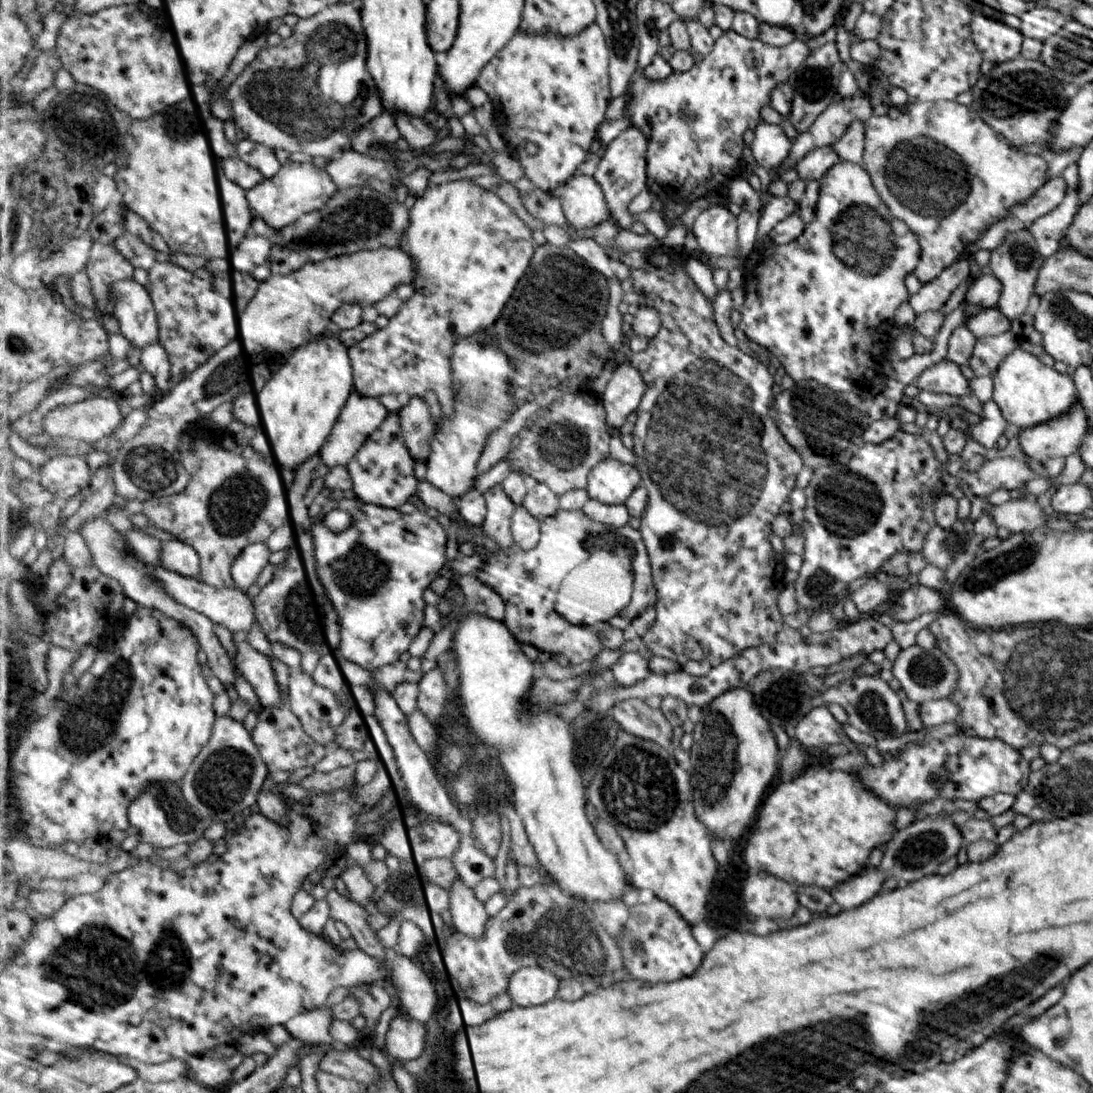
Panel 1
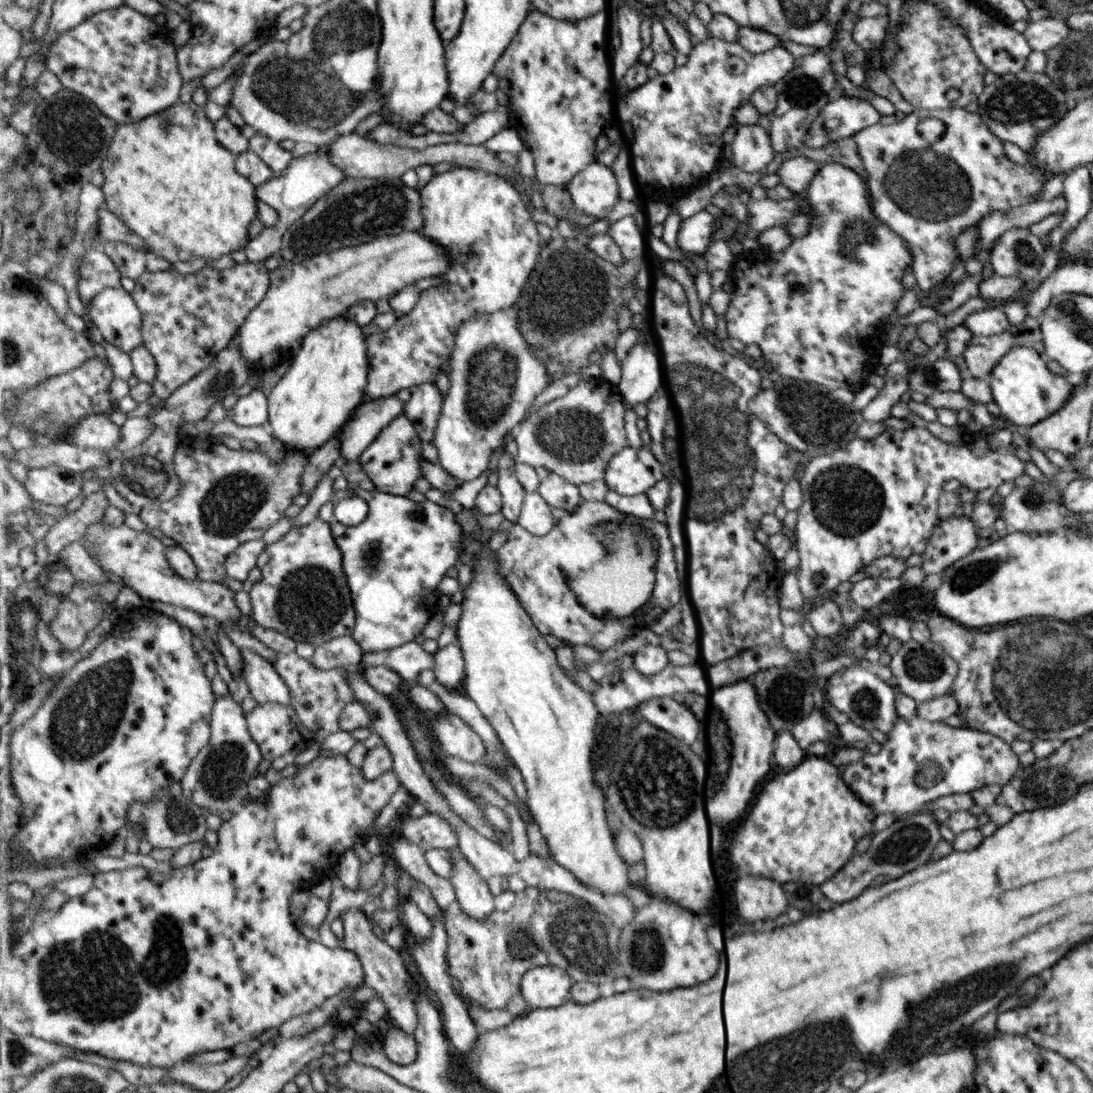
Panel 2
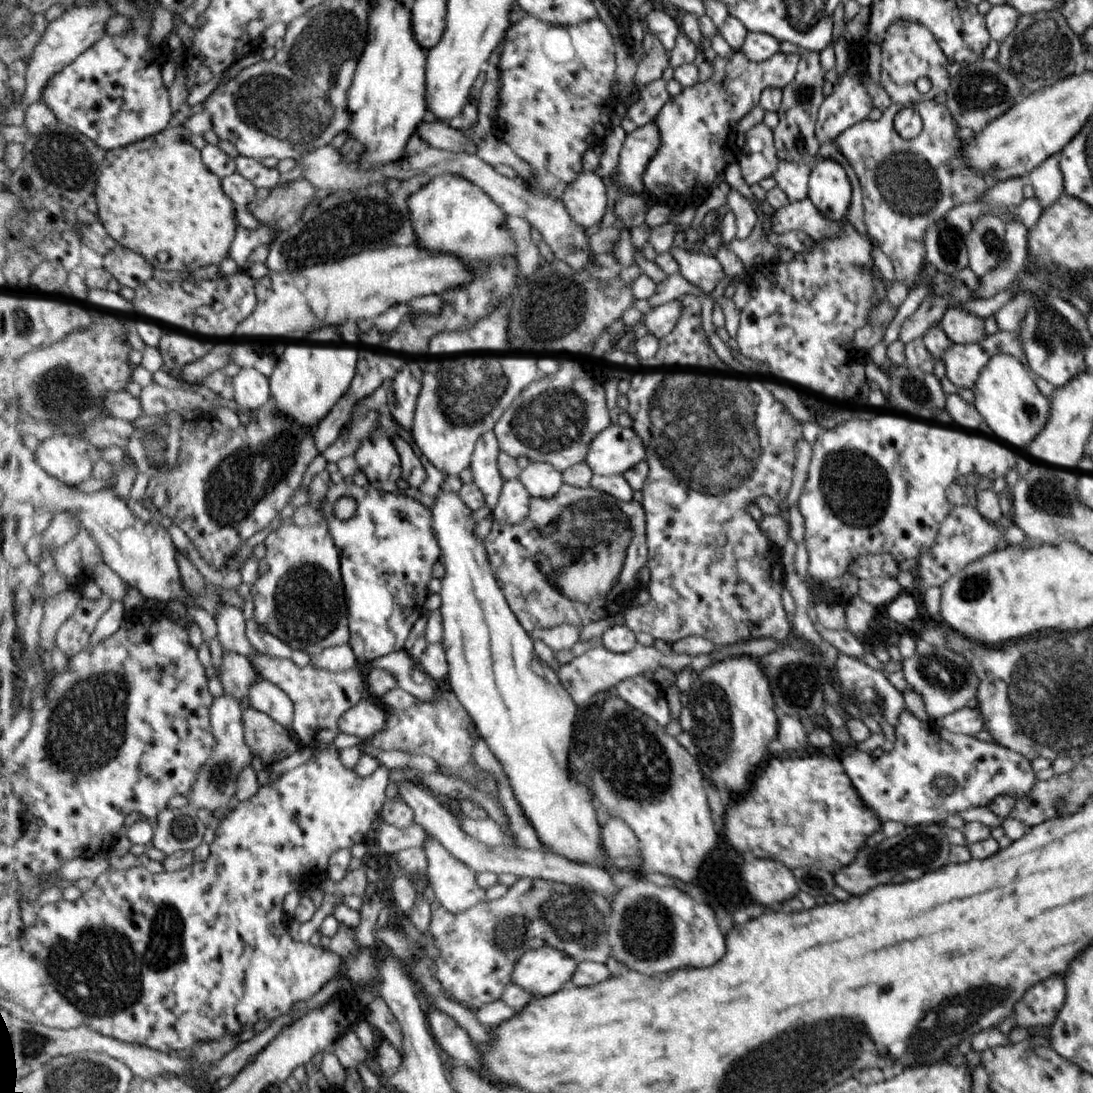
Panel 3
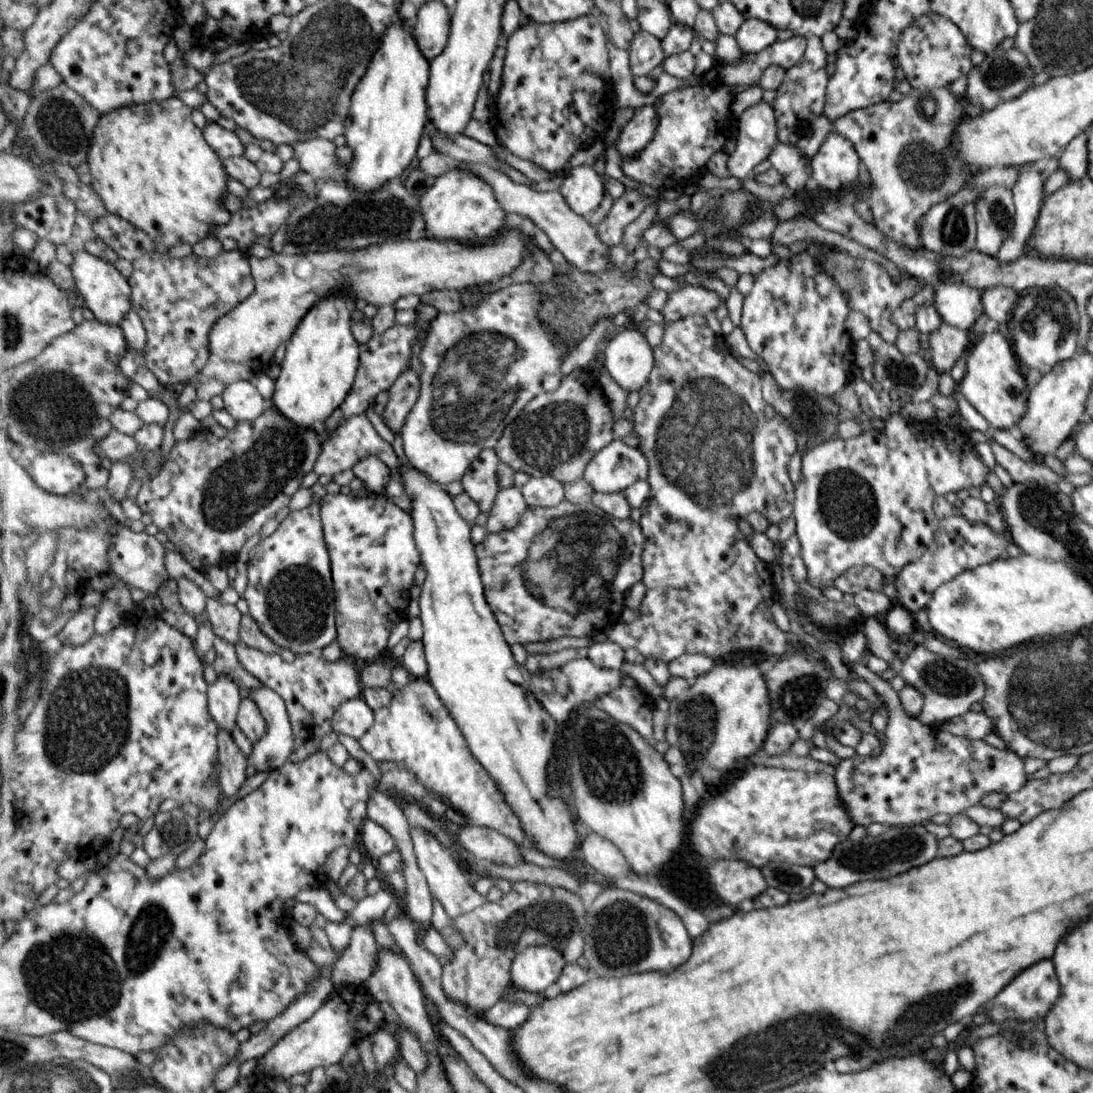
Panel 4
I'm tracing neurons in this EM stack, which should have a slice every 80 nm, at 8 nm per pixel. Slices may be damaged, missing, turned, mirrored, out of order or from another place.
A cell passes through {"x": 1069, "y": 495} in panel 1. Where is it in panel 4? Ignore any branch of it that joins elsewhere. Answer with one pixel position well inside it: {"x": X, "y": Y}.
{"x": 1092, "y": 505}

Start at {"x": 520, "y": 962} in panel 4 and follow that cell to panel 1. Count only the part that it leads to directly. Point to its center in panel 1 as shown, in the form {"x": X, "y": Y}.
{"x": 535, "y": 986}

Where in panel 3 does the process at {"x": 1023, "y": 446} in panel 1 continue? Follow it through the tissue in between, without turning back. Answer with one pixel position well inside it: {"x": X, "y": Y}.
{"x": 1059, "y": 447}

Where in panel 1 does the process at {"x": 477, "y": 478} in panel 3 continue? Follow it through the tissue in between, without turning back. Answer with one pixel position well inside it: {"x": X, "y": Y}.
{"x": 498, "y": 526}

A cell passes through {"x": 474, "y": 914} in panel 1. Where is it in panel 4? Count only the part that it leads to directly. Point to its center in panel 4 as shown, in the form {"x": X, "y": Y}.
{"x": 447, "y": 880}

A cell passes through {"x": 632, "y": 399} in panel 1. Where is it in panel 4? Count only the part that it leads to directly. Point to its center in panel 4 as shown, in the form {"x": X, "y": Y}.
{"x": 630, "y": 356}

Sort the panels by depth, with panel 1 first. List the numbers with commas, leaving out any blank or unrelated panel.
1, 2, 3, 4

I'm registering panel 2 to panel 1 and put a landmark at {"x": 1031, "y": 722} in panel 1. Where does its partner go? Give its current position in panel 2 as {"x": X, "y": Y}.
{"x": 1024, "y": 717}

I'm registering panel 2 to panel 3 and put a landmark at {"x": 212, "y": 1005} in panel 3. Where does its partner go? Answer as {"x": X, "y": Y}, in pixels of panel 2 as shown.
{"x": 210, "y": 1010}

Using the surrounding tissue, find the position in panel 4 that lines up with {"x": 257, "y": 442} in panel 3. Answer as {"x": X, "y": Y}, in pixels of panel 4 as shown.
{"x": 252, "y": 456}

